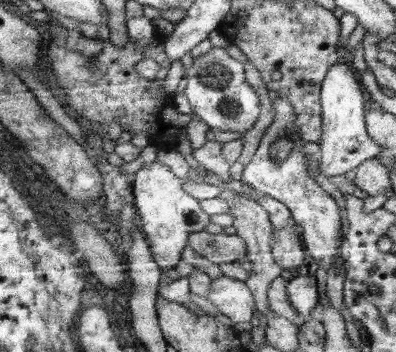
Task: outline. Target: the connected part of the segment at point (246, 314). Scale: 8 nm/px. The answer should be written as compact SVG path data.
M225 275L213 279L206 298L234 323L259 319L256 298L246 282Z

